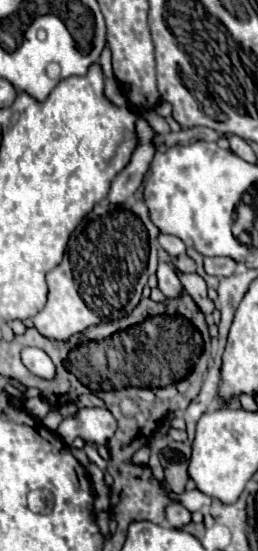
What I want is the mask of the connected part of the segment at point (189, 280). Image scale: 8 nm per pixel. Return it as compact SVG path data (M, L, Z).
M178 272L178 276L182 280L184 290L196 302L196 306L200 308L200 312L202 314L212 314L216 310L216 306L214 306L214 302L206 294L206 282L198 274L182 274L182 272Z

